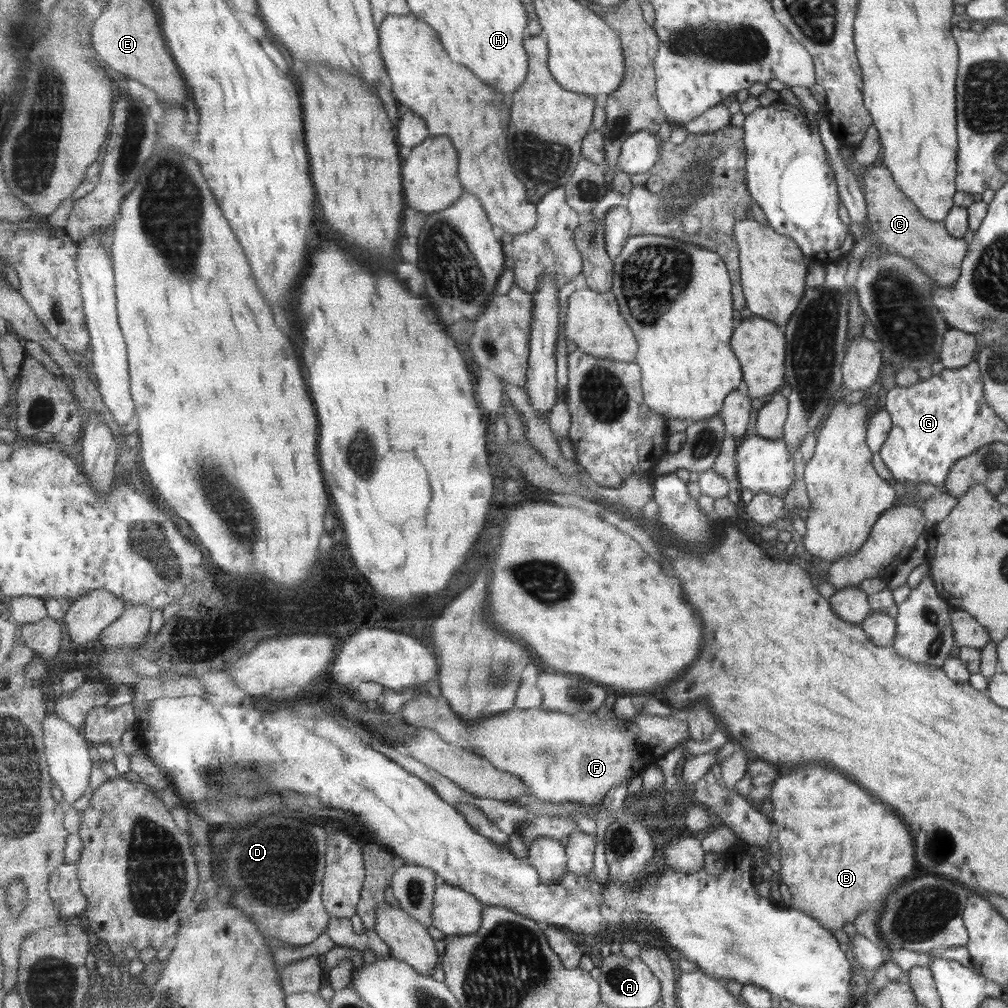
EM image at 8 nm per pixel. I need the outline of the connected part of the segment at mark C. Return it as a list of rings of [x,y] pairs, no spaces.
[[[875,163],[865,167],[863,176],[861,176],[861,184],[865,192],[863,192],[864,203],[866,206],[866,221],[870,232],[885,247],[889,248],[895,254],[901,256],[904,260],[909,260],[921,272],[924,272],[929,278],[933,279],[936,288],[950,287],[960,273],[960,264],[964,257],[967,243],[962,238],[953,238],[948,236],[942,221],[933,222],[927,220],[919,214],[916,206],[897,188],[890,172],[881,163]]]

